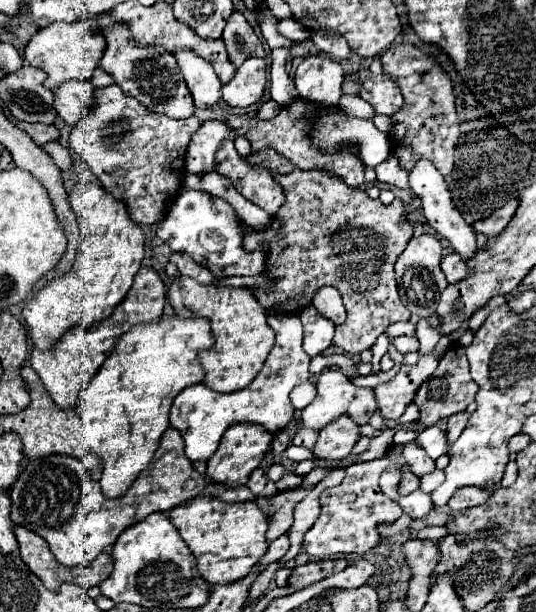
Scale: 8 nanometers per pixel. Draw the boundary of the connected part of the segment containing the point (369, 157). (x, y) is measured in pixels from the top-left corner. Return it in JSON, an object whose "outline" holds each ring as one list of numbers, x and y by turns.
{"outline":[[328,111,320,123,312,125,312,139,324,151,336,151,344,145,358,145,358,155,366,167,380,165,390,155,388,135,378,131,372,121,356,119,344,111]]}

